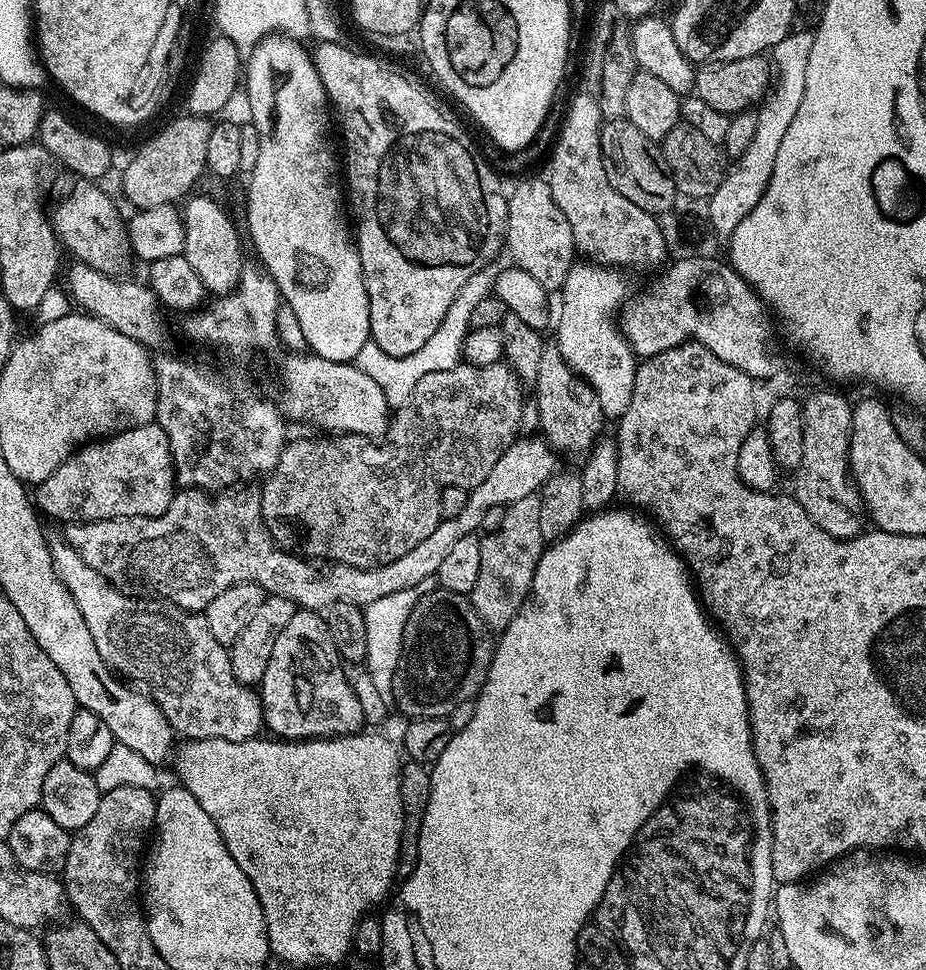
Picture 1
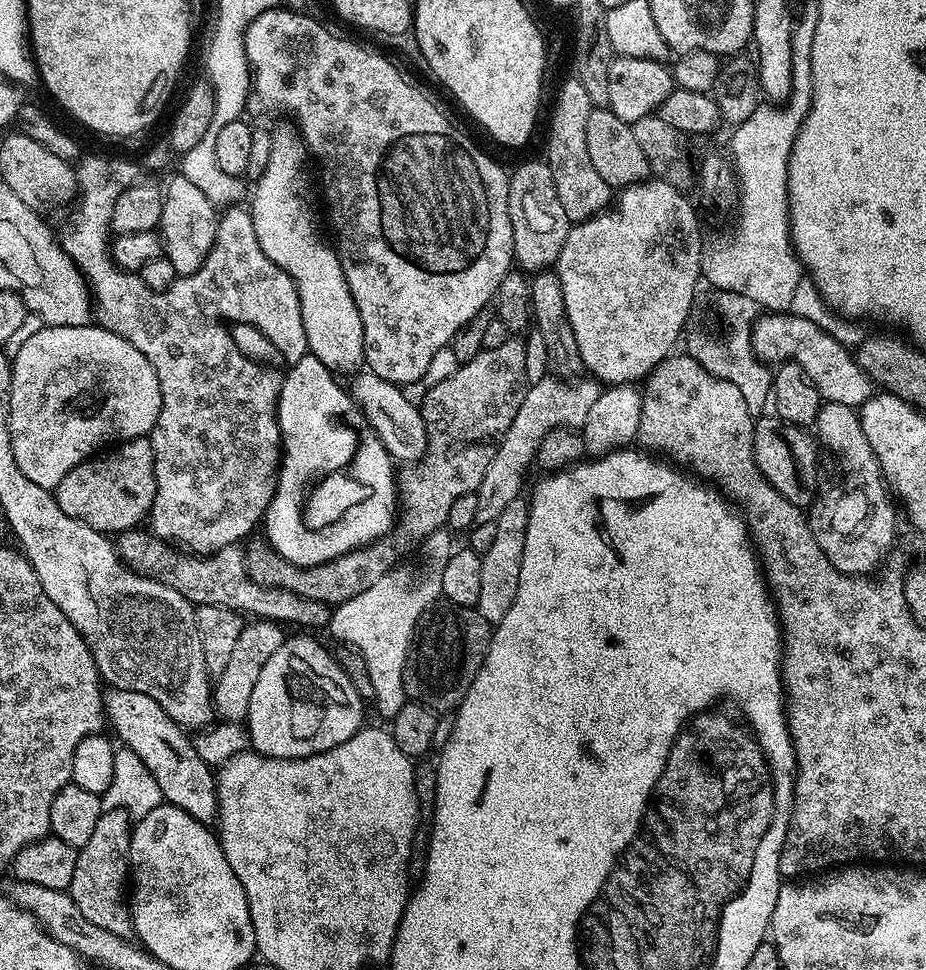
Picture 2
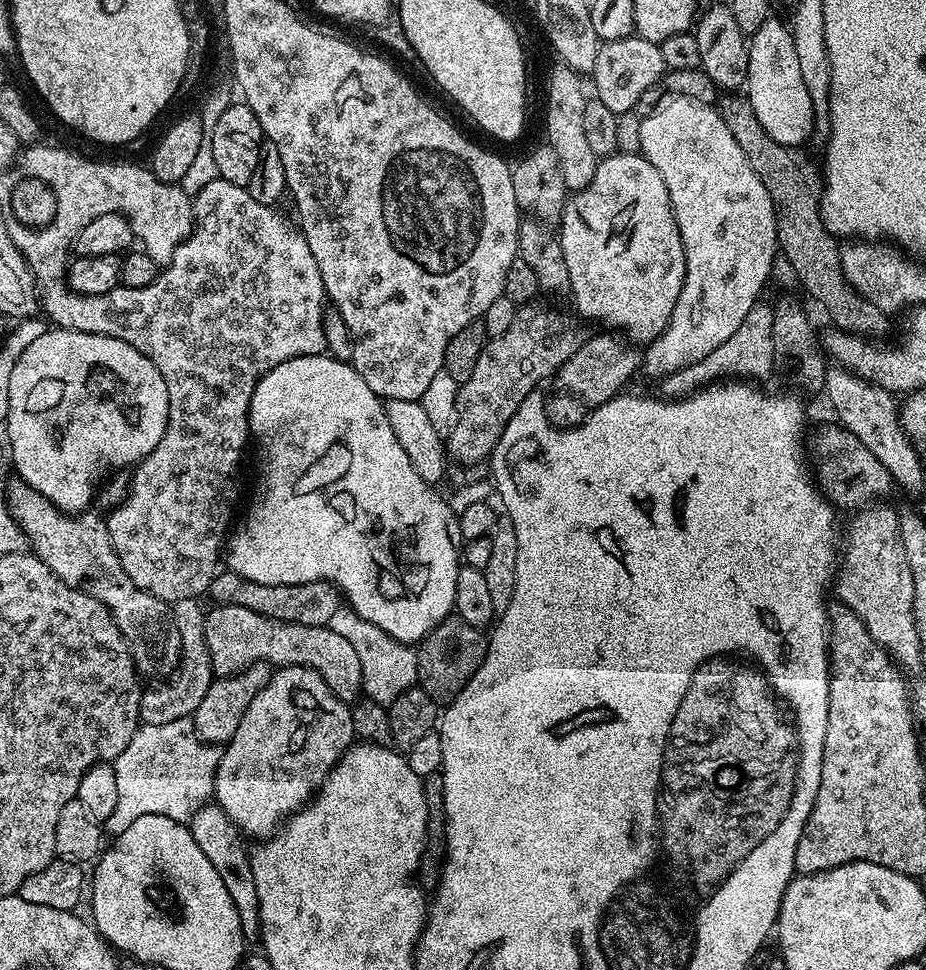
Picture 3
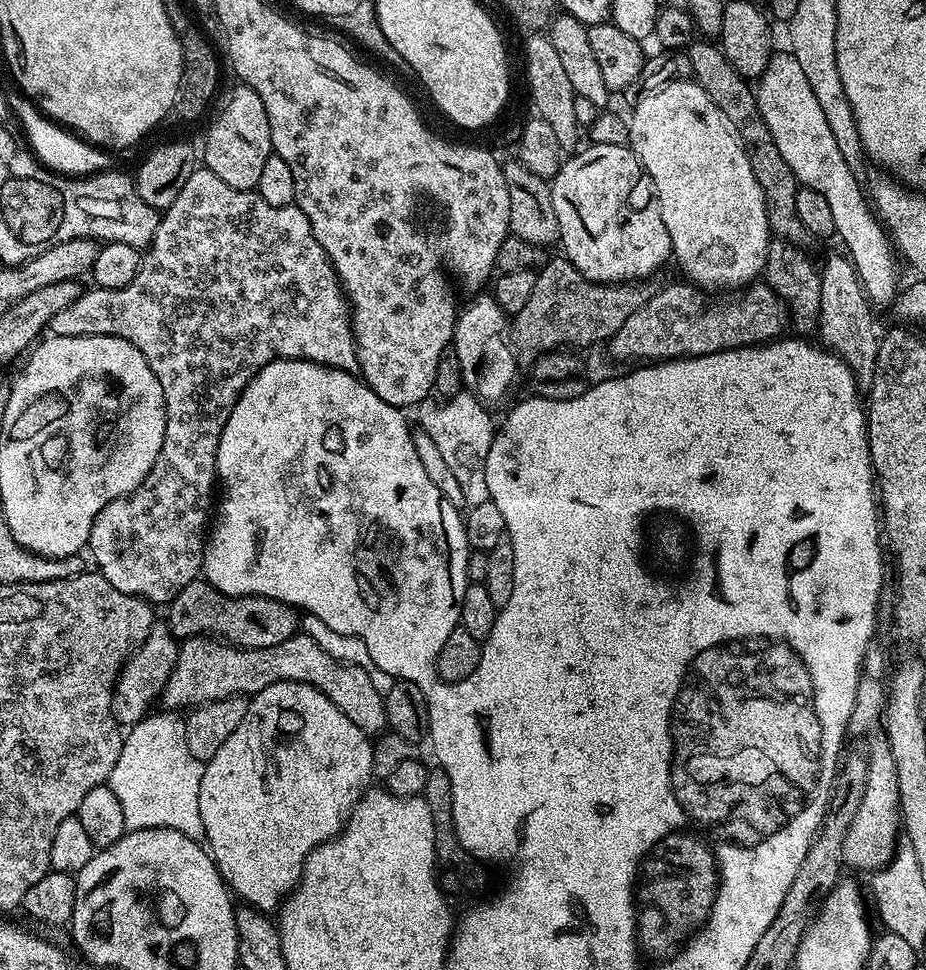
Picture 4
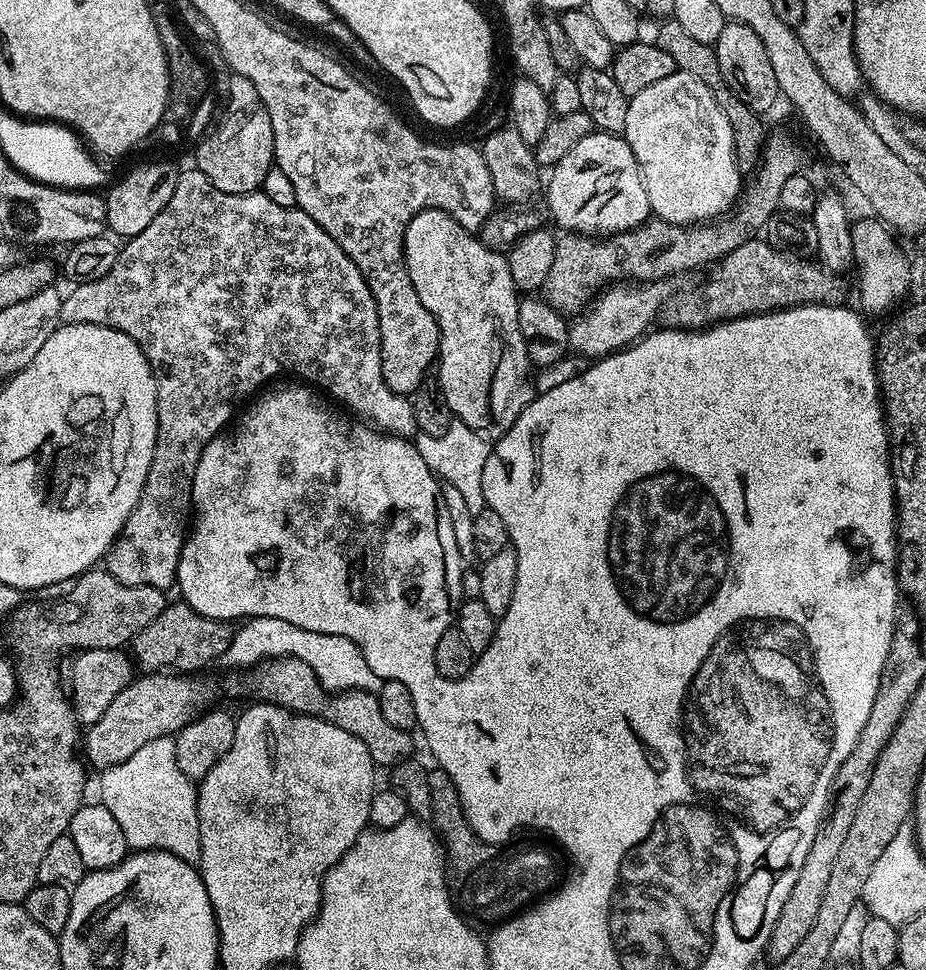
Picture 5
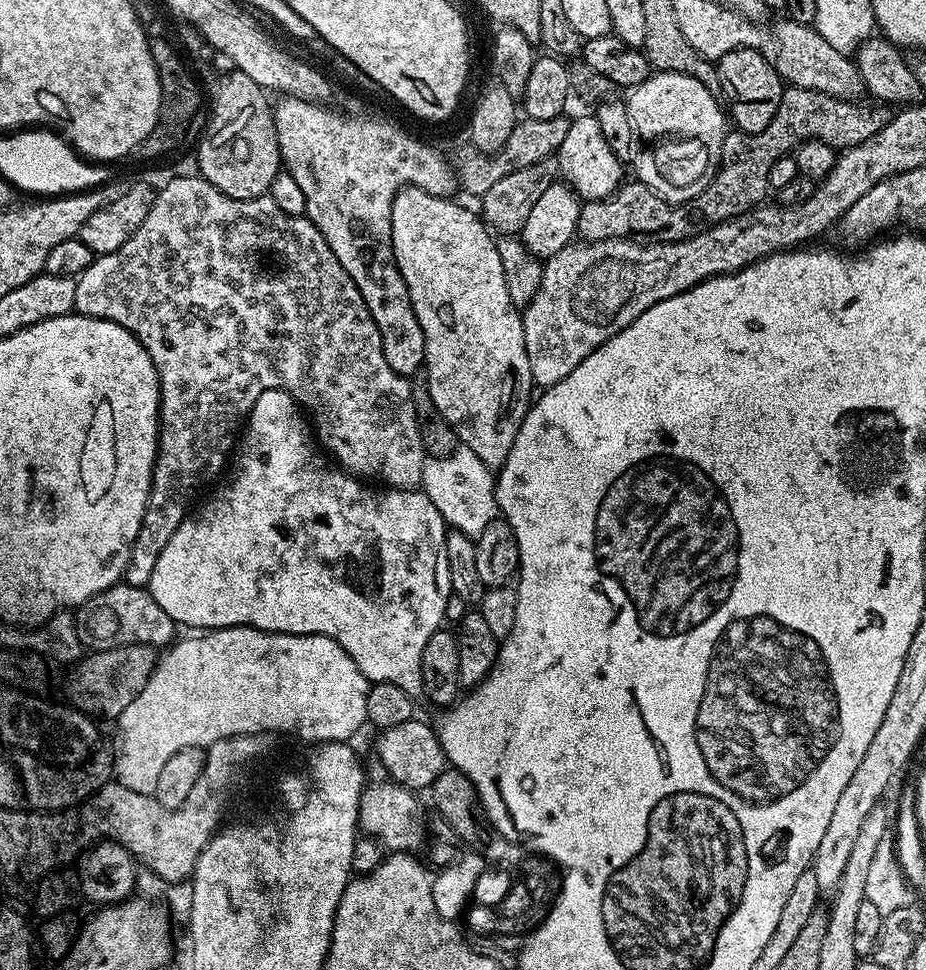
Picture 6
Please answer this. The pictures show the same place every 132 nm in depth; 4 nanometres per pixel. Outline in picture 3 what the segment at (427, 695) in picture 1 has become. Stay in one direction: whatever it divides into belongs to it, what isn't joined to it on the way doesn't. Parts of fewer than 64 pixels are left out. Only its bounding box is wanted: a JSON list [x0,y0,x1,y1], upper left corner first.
[416,615,489,702]

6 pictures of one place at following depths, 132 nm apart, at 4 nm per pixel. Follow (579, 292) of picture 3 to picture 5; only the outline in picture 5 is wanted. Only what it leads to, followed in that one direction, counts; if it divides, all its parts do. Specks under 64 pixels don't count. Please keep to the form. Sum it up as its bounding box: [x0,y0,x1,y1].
[546,130,649,238]

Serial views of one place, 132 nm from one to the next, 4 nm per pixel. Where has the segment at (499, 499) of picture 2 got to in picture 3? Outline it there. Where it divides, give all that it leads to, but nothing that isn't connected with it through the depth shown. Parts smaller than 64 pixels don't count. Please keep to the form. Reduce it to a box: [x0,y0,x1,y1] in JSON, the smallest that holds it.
[558,334,642,406]

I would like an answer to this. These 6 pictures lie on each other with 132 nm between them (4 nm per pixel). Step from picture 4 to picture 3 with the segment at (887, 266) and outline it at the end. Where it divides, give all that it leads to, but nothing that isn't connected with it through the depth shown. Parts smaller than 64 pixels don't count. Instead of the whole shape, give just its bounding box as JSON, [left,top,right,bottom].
[746,18,814,149]

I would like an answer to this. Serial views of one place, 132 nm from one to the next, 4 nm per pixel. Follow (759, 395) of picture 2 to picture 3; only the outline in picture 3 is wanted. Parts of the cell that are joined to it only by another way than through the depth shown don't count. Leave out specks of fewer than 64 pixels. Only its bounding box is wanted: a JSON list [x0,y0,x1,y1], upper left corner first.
[658,302,775,398]

